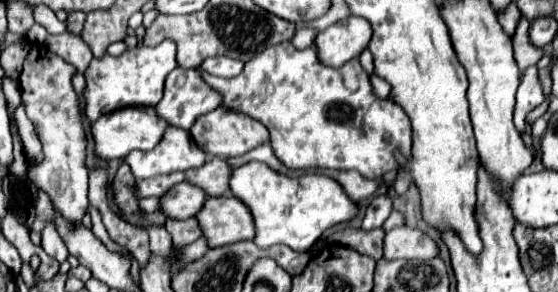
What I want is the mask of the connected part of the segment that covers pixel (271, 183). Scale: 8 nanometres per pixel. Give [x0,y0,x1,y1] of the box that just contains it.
[229,161,357,251]

